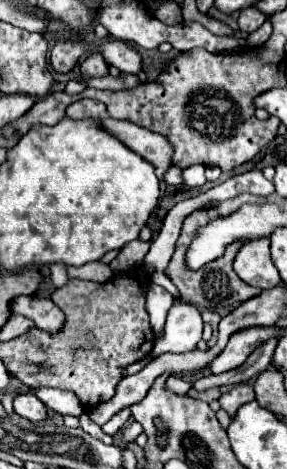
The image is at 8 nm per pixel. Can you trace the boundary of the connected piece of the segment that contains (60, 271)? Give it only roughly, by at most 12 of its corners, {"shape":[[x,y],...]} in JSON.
{"shape":[[65,264],[51,266],[51,280],[53,284],[65,286],[69,280]]}

